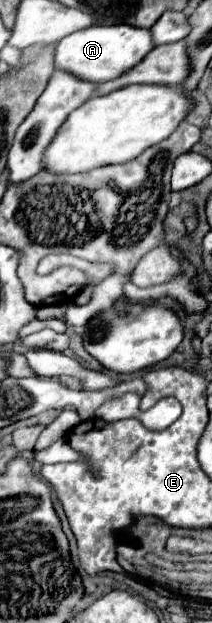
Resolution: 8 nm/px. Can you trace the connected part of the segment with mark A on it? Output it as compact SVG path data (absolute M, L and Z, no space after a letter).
M93 25L77 33L67 35L57 43L55 49L55 69L65 69L79 79L89 79L91 83L105 83L117 79L125 71L133 69L151 49L155 47L149 29L121 25Z

